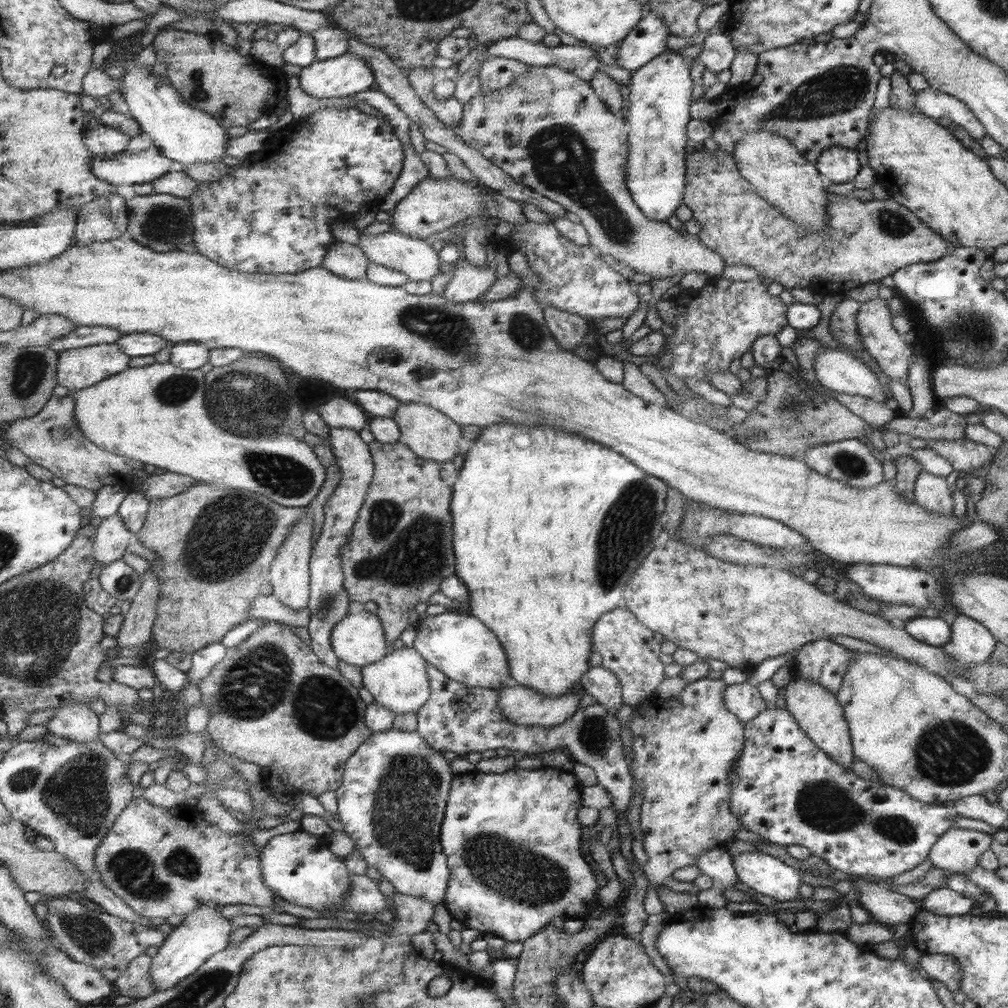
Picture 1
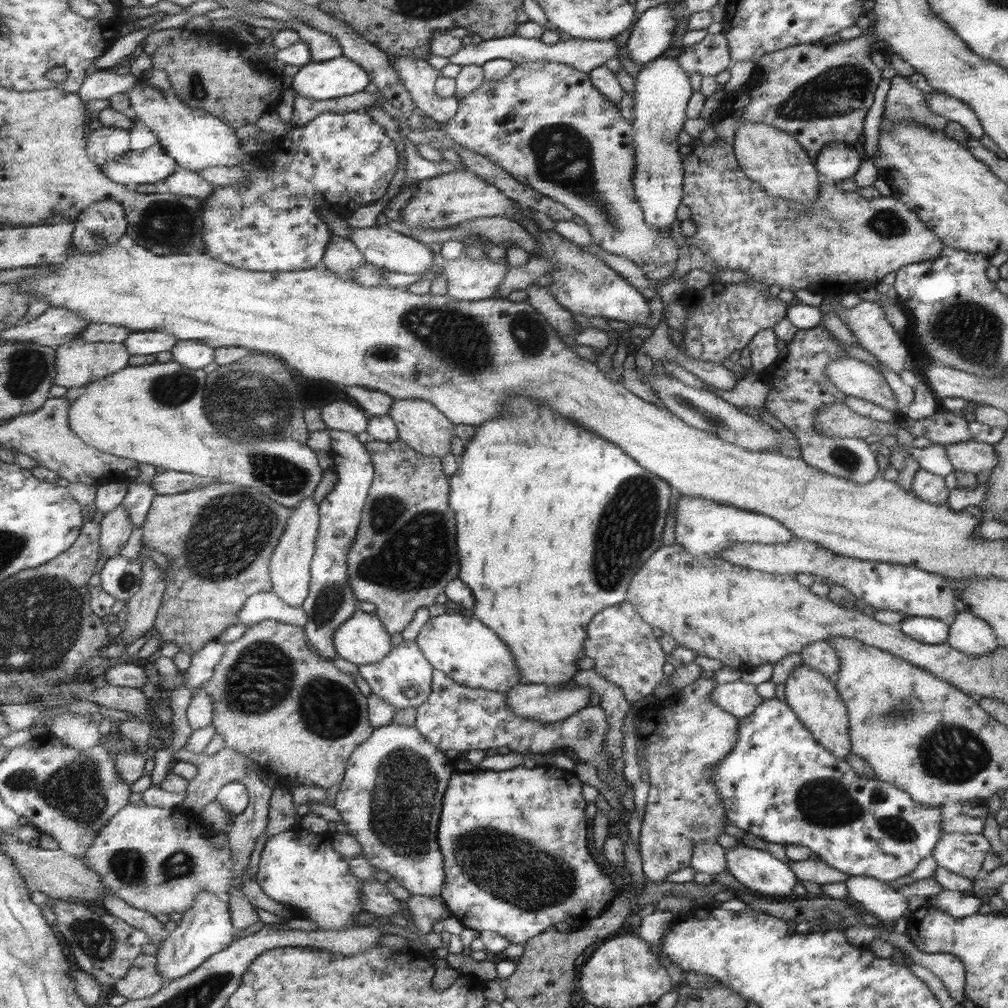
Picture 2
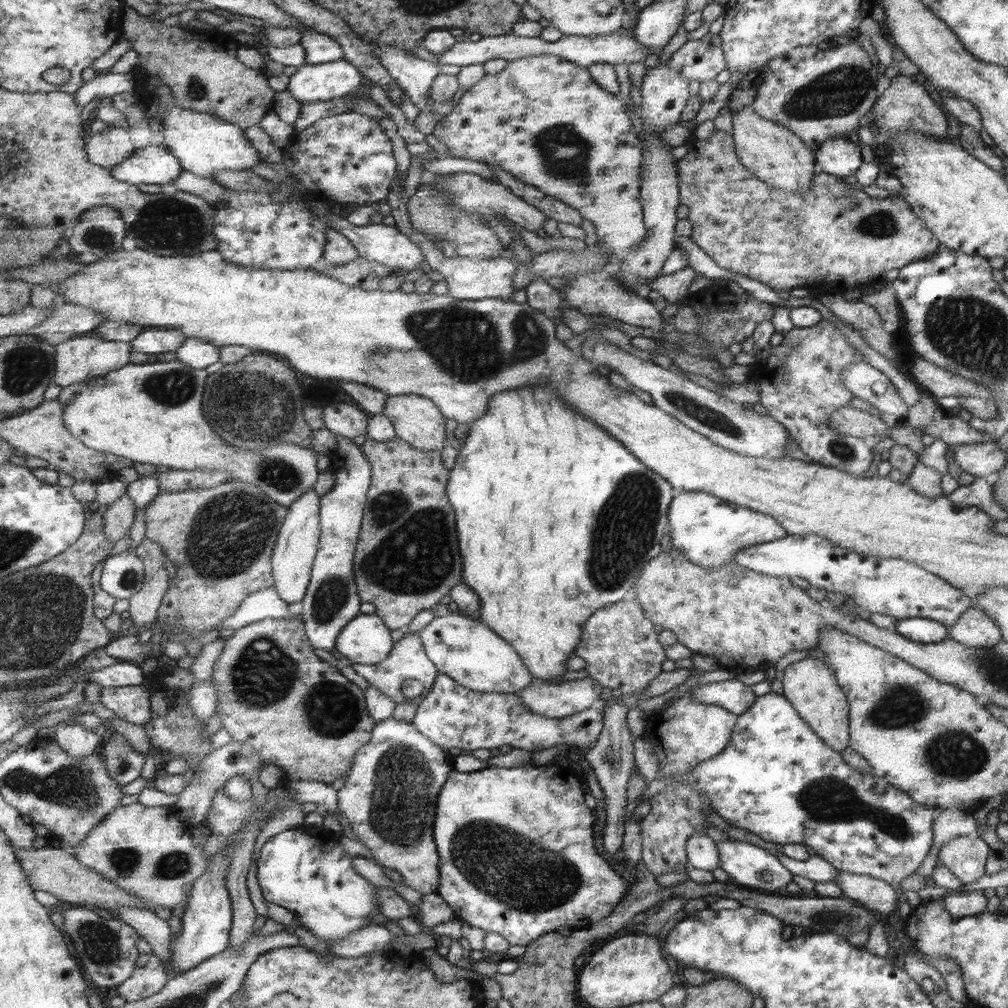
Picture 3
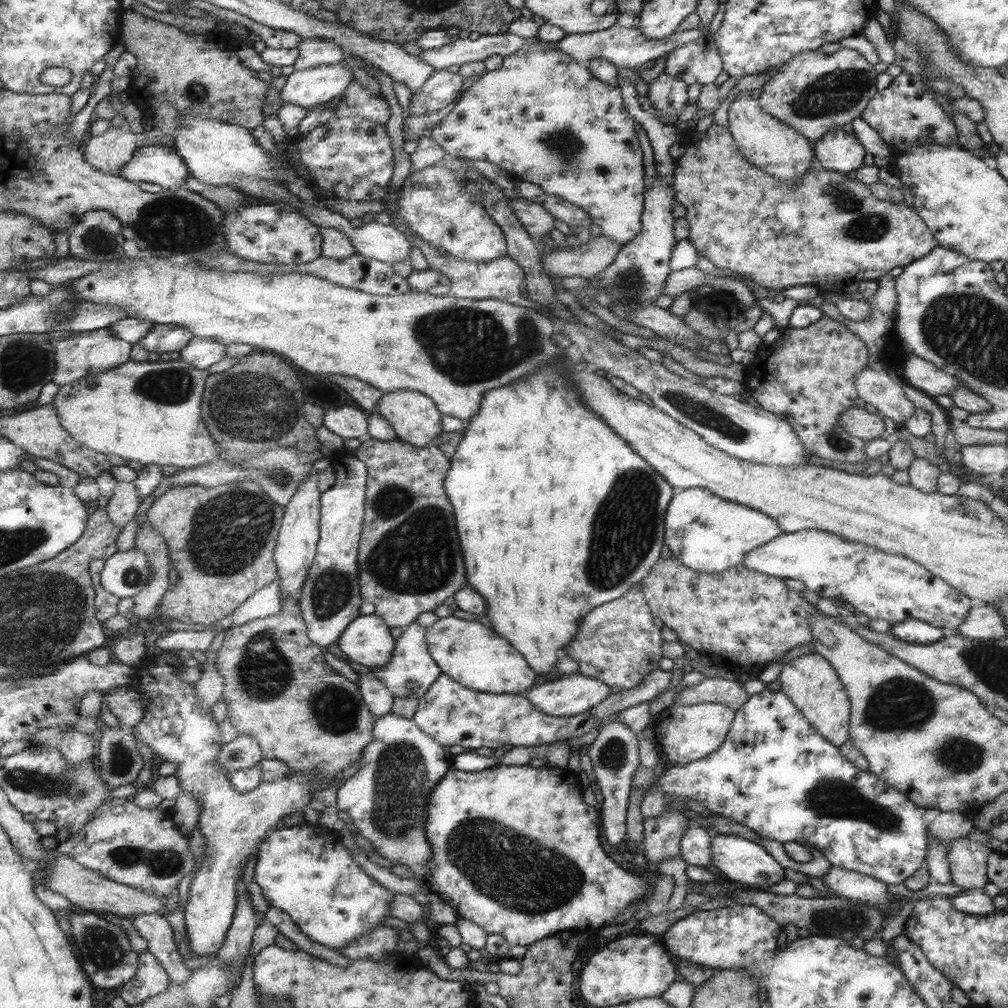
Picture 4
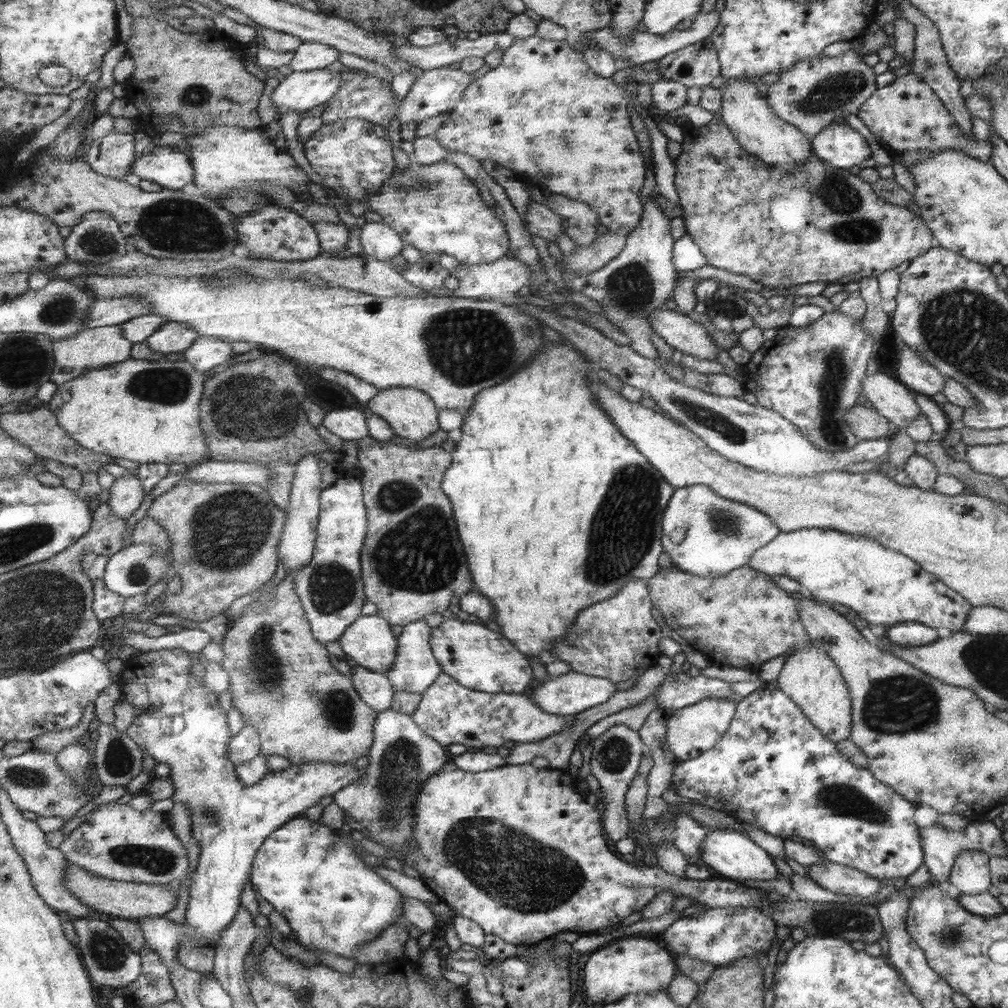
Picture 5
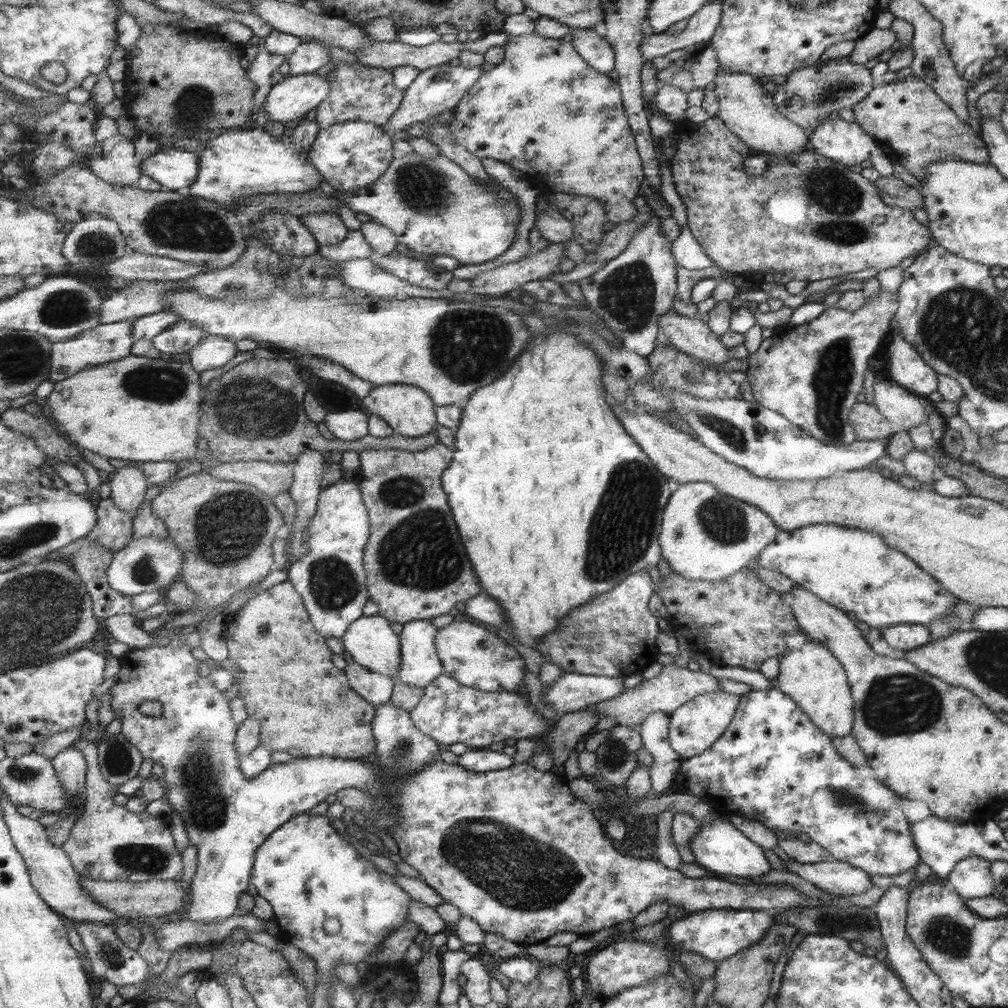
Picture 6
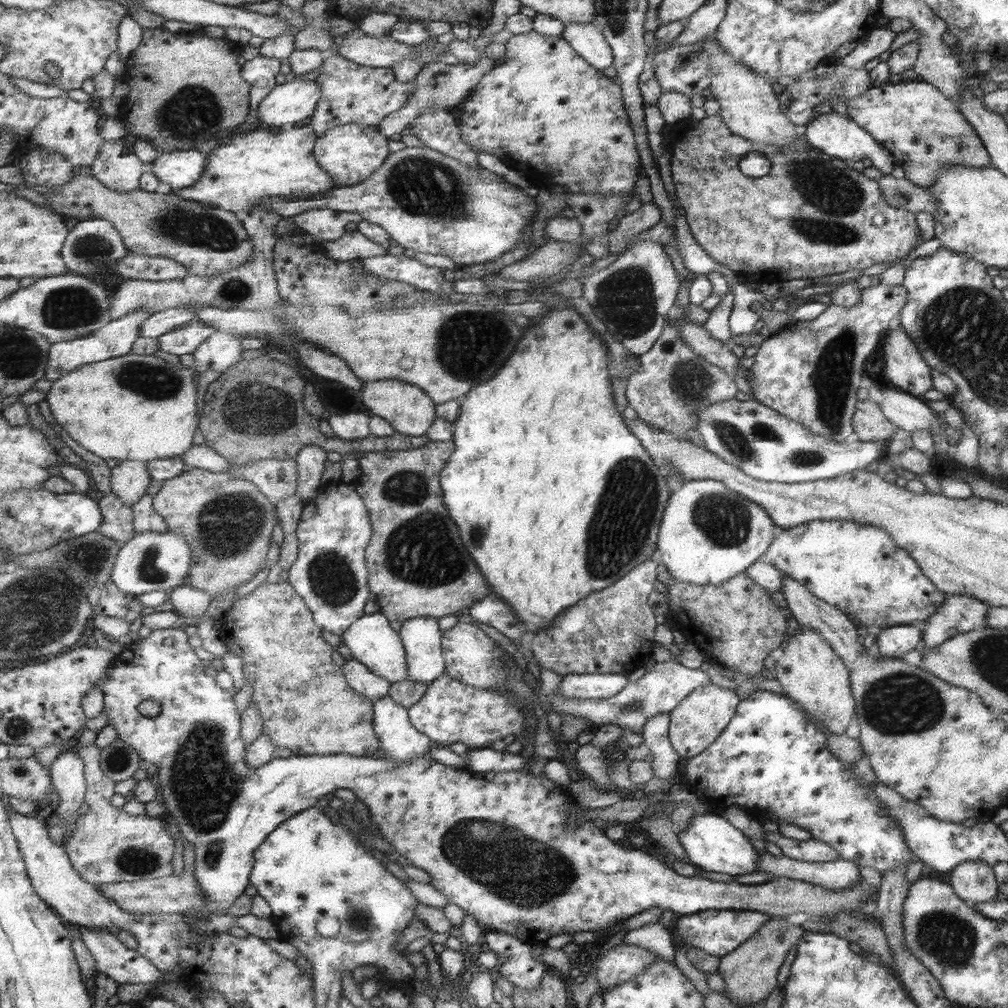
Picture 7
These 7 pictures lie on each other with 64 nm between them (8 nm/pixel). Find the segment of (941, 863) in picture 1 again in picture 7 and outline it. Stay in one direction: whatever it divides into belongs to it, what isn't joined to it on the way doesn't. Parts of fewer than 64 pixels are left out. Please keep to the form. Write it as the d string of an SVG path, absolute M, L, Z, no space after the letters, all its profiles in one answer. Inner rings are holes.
M963 862L949 874L953 892L969 906L979 902L993 902L997 898L997 880L993 866L985 862Z

